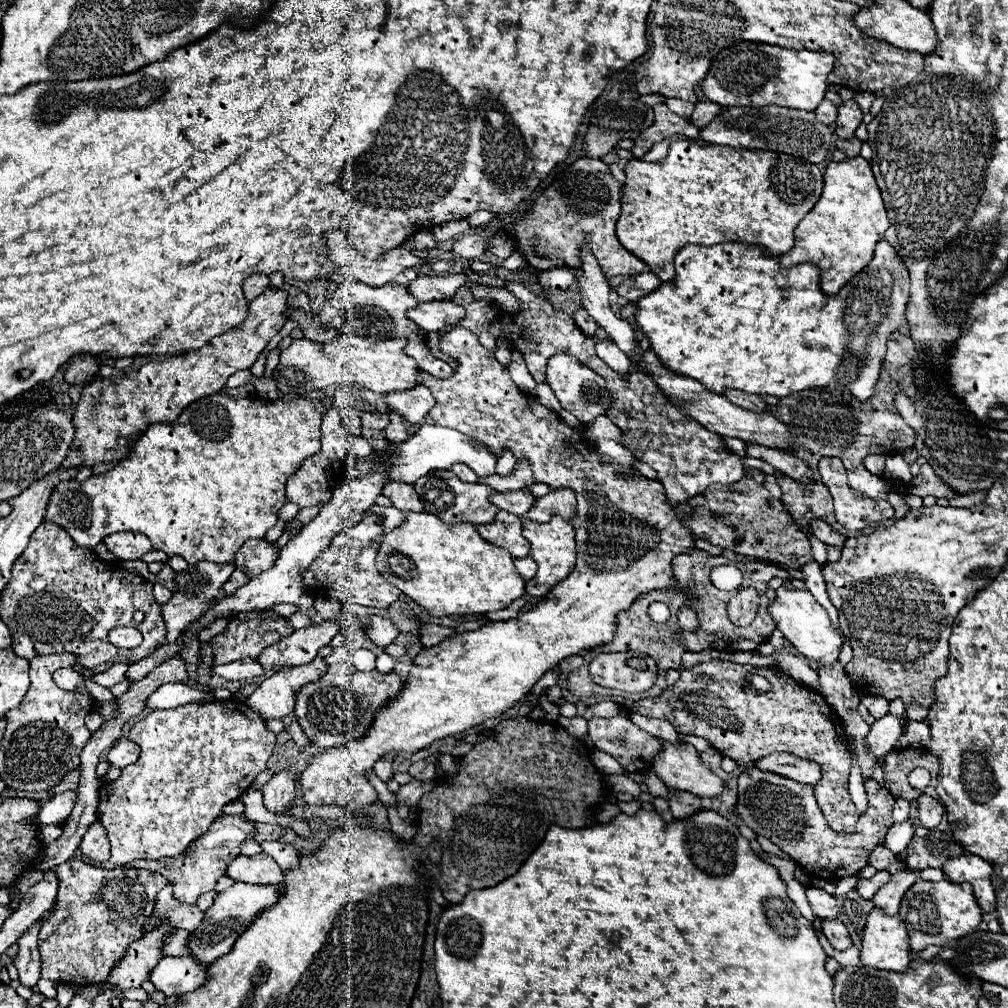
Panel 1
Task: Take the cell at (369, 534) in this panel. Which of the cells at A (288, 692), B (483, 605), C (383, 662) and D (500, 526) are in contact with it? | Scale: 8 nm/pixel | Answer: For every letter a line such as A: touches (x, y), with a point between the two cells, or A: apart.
A: apart
B: touches (376, 557)
C: apart
D: apart

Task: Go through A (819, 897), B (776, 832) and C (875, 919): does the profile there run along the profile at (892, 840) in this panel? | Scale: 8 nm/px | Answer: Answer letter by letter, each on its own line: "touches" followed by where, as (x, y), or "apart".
A: apart
B: touches (887, 832)
C: apart

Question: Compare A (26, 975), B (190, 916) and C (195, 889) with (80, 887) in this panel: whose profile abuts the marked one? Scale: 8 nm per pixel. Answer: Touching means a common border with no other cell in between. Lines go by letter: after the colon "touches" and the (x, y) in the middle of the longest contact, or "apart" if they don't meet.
A: touches (39, 950)
B: touches (153, 907)
C: touches (151, 871)

